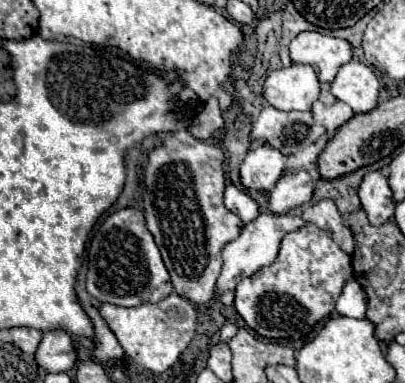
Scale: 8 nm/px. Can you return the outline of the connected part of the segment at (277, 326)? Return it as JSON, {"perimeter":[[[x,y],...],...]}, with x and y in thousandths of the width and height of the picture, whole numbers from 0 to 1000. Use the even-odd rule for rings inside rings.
{"perimeter":[[[775,585],[716,606],[691,637],[691,663],[672,700],[647,700],[632,721],[598,731],[578,757],[578,804],[612,856],[657,888],[746,888],[775,851],[825,815],[825,794],[849,742],[874,721],[869,674]]]}

